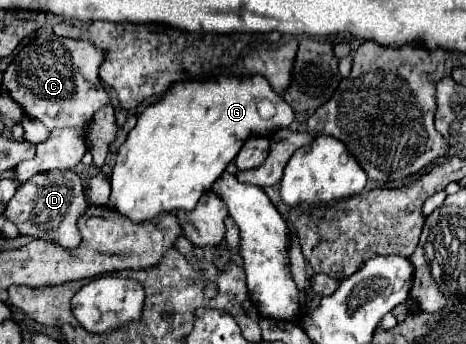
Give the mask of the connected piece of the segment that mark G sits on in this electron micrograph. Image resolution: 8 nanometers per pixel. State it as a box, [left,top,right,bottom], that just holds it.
[110,75,292,223]

